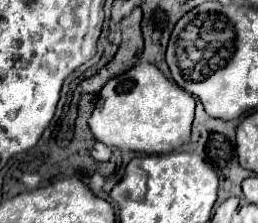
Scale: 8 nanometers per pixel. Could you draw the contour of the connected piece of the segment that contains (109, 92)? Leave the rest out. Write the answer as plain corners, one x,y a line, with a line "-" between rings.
139,62
103,86
99,110
93,110
89,126
93,136
107,146
145,154
167,154
189,140
193,112
195,98
189,92
169,82
157,66

